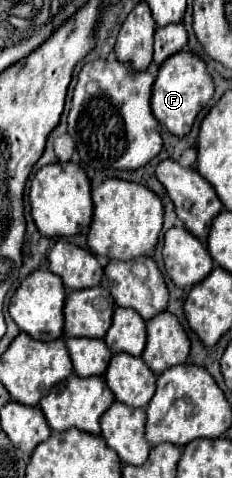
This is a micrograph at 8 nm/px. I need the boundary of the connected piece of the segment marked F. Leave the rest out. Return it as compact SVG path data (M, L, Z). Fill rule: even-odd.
M182 50L178 54L166 58L166 62L158 68L158 76L154 80L154 90L152 90L152 100L150 100L152 114L172 134L184 136L190 132L198 112L212 98L212 94L214 94L214 84L212 84L210 74L206 72L204 60L200 60L192 52Z

